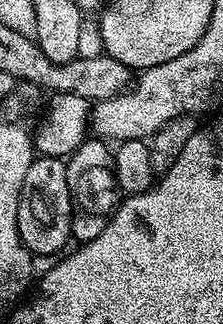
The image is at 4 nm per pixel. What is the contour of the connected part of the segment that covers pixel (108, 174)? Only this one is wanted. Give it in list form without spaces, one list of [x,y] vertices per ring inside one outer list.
[[[85,140],[65,159],[68,192],[71,196],[70,237],[75,243],[91,242],[104,232],[120,201],[118,181],[114,175],[114,155],[102,140]]]

